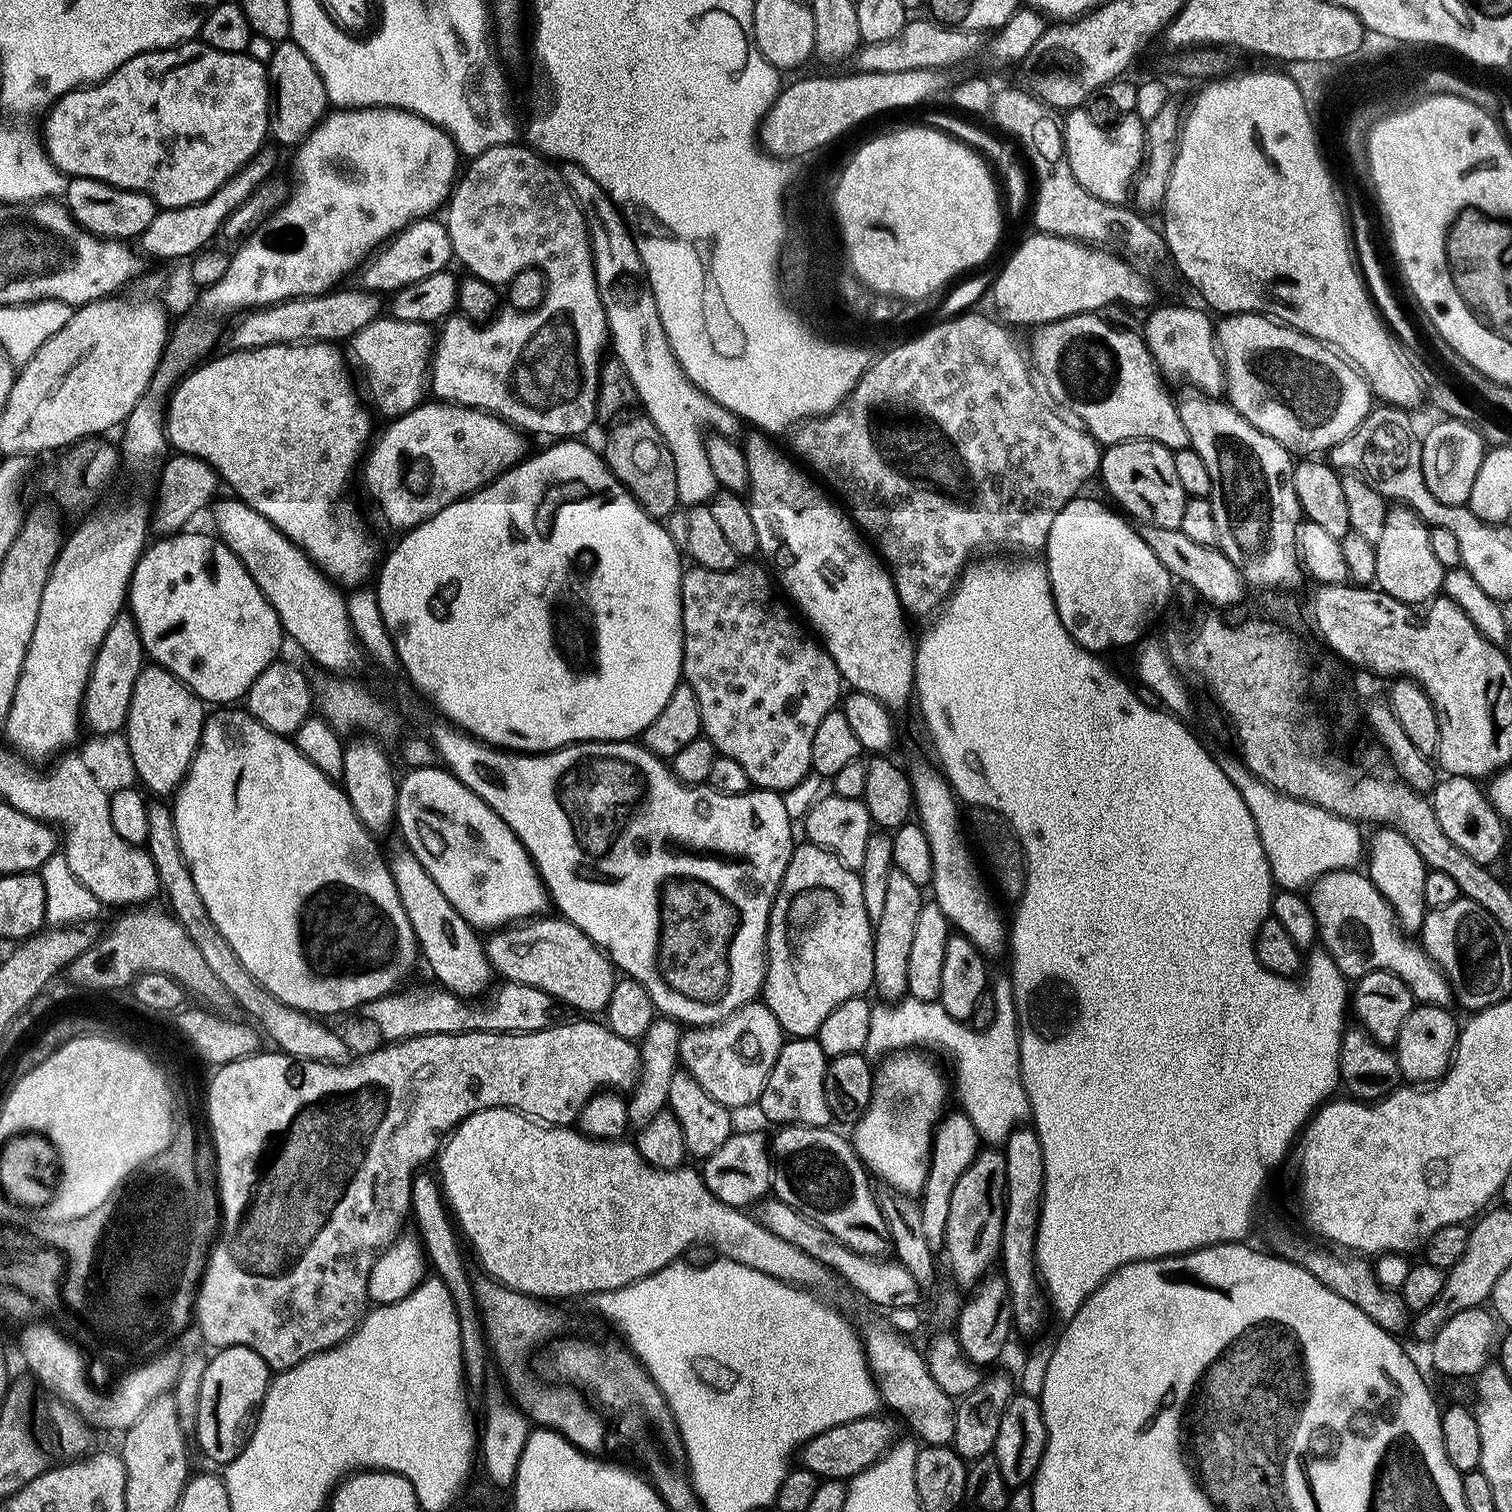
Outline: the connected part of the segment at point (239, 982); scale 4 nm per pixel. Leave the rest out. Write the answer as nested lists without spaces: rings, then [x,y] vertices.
[[[152,798],[148,800],[148,817],[150,818],[150,834],[146,851],[151,857],[156,867],[156,873],[160,879],[162,896],[168,899],[167,907],[170,909],[176,920],[184,927],[186,934],[190,934],[190,942],[194,942],[194,946],[198,946],[198,950],[202,954],[206,966],[210,966],[212,973],[218,977],[218,982],[222,982],[222,986],[226,986],[226,990],[232,995],[233,1001],[237,1005],[241,1004],[250,1015],[251,1019],[262,1029],[263,1035],[273,1040],[275,1047],[281,1052],[285,1052],[287,1056],[292,1056],[295,1060],[321,1060],[324,1063],[342,1064],[349,1063],[354,1056],[350,1046],[343,1041],[341,1033],[336,1028],[327,1028],[327,1023],[321,1022],[317,1017],[291,1008],[289,1004],[284,1004],[274,994],[270,994],[257,980],[246,970],[246,966],[242,966],[242,962],[238,958],[238,954],[234,954],[234,946],[230,946],[230,942],[226,942],[226,938],[222,938],[222,930],[218,930],[218,926],[214,926],[214,918],[210,918],[210,910],[206,910],[206,902],[202,902],[202,894],[198,894],[198,886],[194,886],[194,878],[190,874],[188,864],[184,860],[182,854],[182,846],[178,842],[178,830],[174,826],[174,818],[172,817],[172,809],[163,799]]]

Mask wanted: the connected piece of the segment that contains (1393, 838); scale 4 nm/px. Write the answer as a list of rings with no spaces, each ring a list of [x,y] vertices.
[[[1380,826],[1375,831],[1372,840],[1370,836],[1366,844],[1366,874],[1396,913],[1396,922],[1401,929],[1408,934],[1419,933],[1426,911],[1424,890],[1430,869],[1418,850],[1410,846],[1410,842],[1398,829]]]

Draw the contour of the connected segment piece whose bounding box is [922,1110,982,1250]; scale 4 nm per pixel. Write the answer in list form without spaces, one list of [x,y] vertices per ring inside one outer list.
[[[963,1110],[951,1112],[949,1111],[936,1125],[936,1135],[932,1138],[932,1162],[928,1166],[928,1178],[922,1193],[922,1230],[926,1234],[926,1242],[934,1250],[944,1247],[946,1214],[954,1184],[962,1178],[962,1174],[974,1162],[982,1147],[979,1132],[974,1128],[967,1113]]]

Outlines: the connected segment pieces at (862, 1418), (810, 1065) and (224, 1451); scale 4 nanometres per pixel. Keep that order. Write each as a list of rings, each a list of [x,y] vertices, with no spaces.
[[[857,1415],[855,1420],[836,1424],[812,1437],[802,1448],[802,1453],[804,1453],[803,1467],[813,1476],[825,1480],[847,1481],[858,1475],[859,1472],[865,1472],[894,1444],[891,1422],[883,1420],[880,1416],[868,1415]]]
[[[785,1039],[776,1065],[770,1070],[768,1081],[758,1101],[769,1125],[805,1124],[815,1128],[827,1128],[833,1123],[824,1085],[829,1059],[830,1057],[822,1050],[819,1039]]]
[[[243,1344],[219,1349],[215,1355],[216,1357],[208,1360],[208,1369],[202,1378],[194,1435],[200,1443],[201,1450],[214,1463],[226,1466],[240,1454],[241,1441],[246,1436],[246,1432],[236,1427],[246,1423],[248,1415],[250,1420],[253,1413],[259,1409],[265,1394],[268,1393],[270,1369],[267,1362],[255,1350],[246,1348]]]

